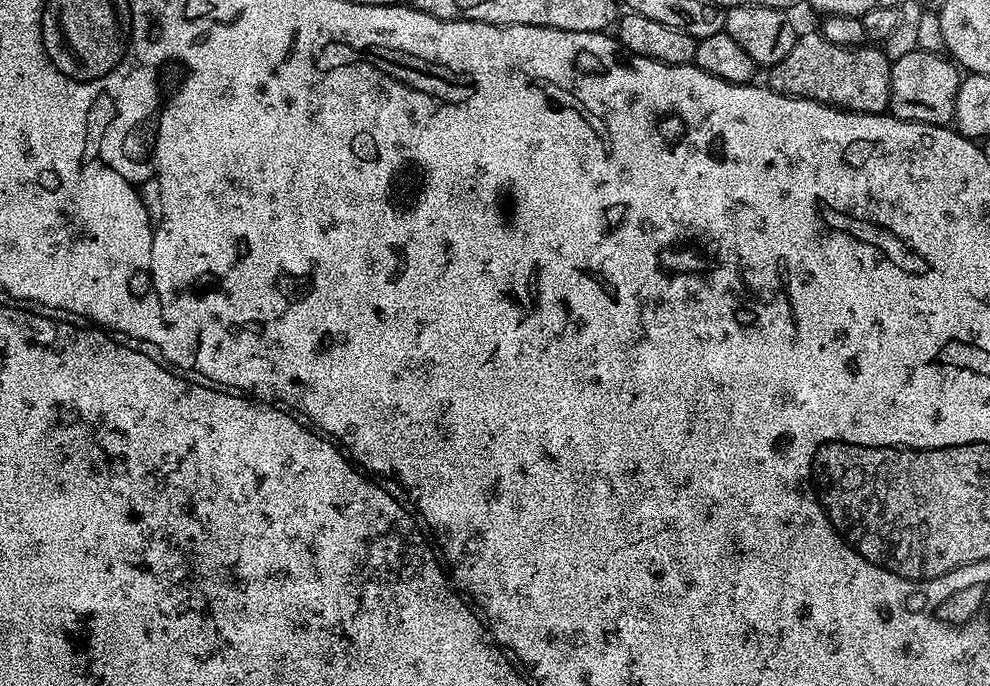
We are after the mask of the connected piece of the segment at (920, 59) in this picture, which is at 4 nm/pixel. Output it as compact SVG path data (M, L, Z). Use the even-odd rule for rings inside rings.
M917 50L898 58L892 64L891 115L900 120L931 121L936 126L951 125L952 115L958 112L961 79L961 69L947 55Z

